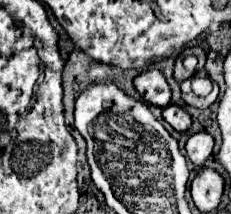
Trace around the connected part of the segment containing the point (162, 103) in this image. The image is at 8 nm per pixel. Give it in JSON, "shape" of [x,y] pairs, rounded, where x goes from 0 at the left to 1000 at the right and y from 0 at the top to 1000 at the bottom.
{"shape":[[[649,322],[580,360],[580,407],[632,481],[684,500],[719,500],[736,481],[736,397],[719,388],[710,341],[684,322]]]}

